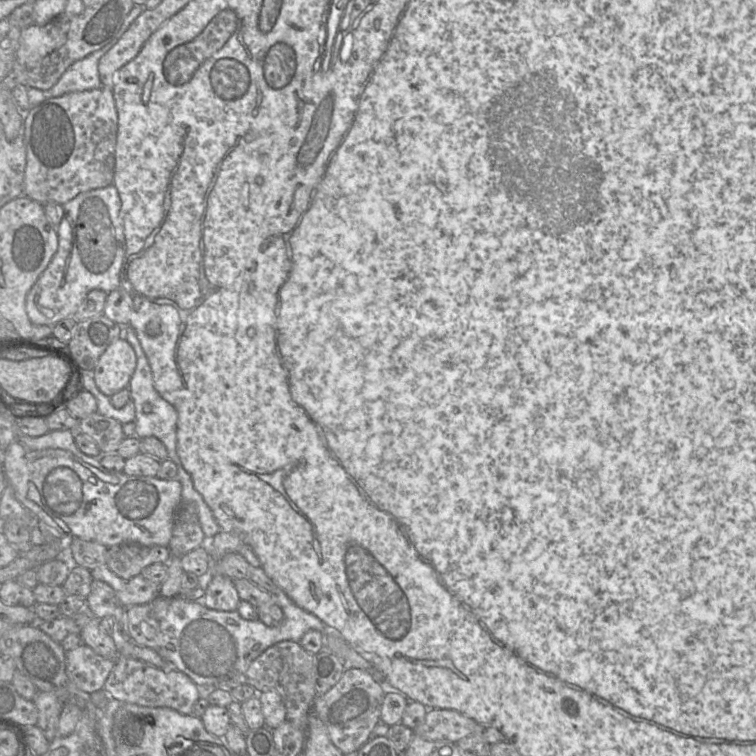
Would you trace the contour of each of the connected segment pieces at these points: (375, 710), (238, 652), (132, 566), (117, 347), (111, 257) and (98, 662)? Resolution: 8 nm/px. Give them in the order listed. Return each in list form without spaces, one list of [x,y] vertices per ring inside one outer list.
[[[347,668],[340,680],[328,692],[316,696],[312,712],[326,725],[333,744],[344,754],[358,751],[371,739],[371,732],[381,721],[381,708],[386,686],[372,672]]]
[[[281,588],[271,596],[284,614],[282,623],[275,627],[267,626],[259,619],[245,620],[237,611],[209,609],[202,601],[168,598],[170,604],[160,620],[161,646],[157,653],[169,665],[188,675],[196,685],[214,685],[244,673],[252,661],[278,642],[300,642],[309,630],[318,630],[325,635],[325,624],[297,606]]]
[[[120,543],[107,549],[107,566],[125,581],[140,575],[144,568],[154,563],[168,565],[171,552],[167,546],[144,546]]]
[[[124,338],[112,342],[94,369],[94,380],[99,390],[108,397],[128,388],[137,366],[133,347]]]
[[[114,184],[78,194],[63,204],[63,218],[57,226],[58,250],[26,296],[26,312],[35,325],[54,326],[73,317],[92,290],[106,293],[121,287],[121,268],[127,253],[126,239],[120,214],[121,201]]]
[[[85,644],[66,651],[66,674],[72,686],[86,693],[102,690],[116,660],[104,658]]]

